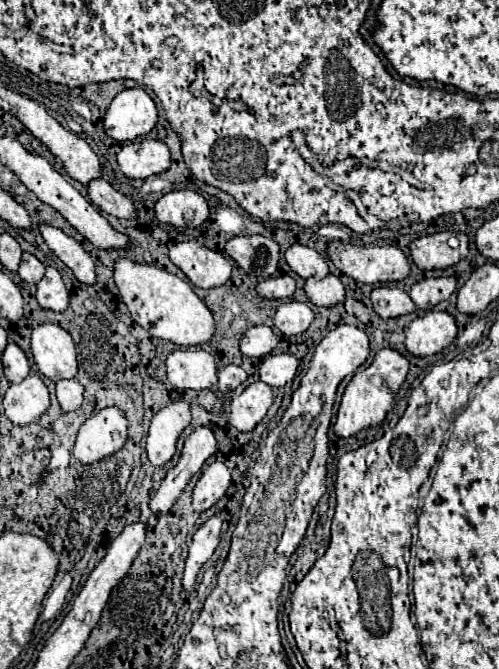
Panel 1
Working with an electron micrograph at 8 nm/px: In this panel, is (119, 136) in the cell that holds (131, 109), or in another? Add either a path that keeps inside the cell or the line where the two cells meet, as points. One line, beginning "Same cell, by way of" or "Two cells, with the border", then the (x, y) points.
Same cell, by way of (123, 123)

